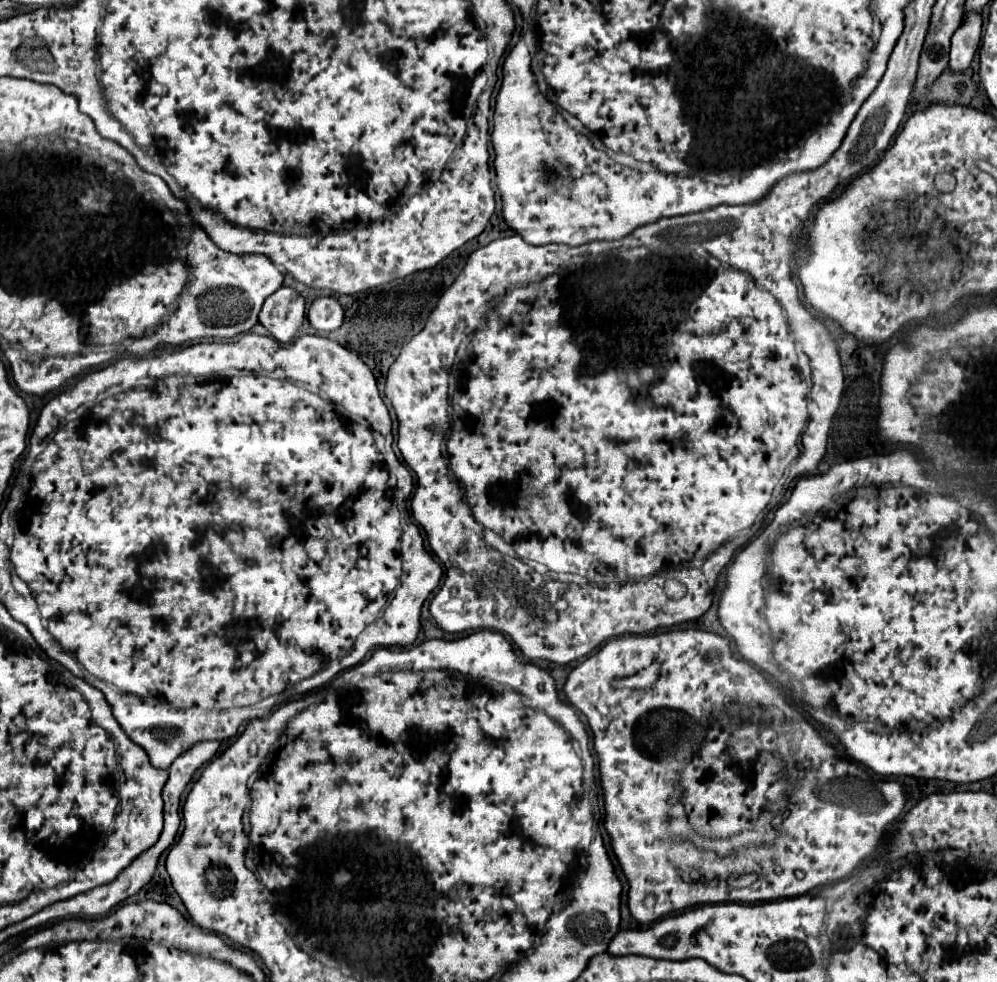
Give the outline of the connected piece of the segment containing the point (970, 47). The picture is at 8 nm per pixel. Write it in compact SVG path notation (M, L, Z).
M969 16L963 26L957 28L957 32L951 38L951 60L949 70L951 72L963 72L969 68L981 40L981 16Z

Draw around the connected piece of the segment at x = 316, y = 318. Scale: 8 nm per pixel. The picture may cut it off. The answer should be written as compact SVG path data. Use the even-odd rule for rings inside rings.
M323 296L311 304L307 318L315 330L333 332L343 324L343 308L335 298Z

